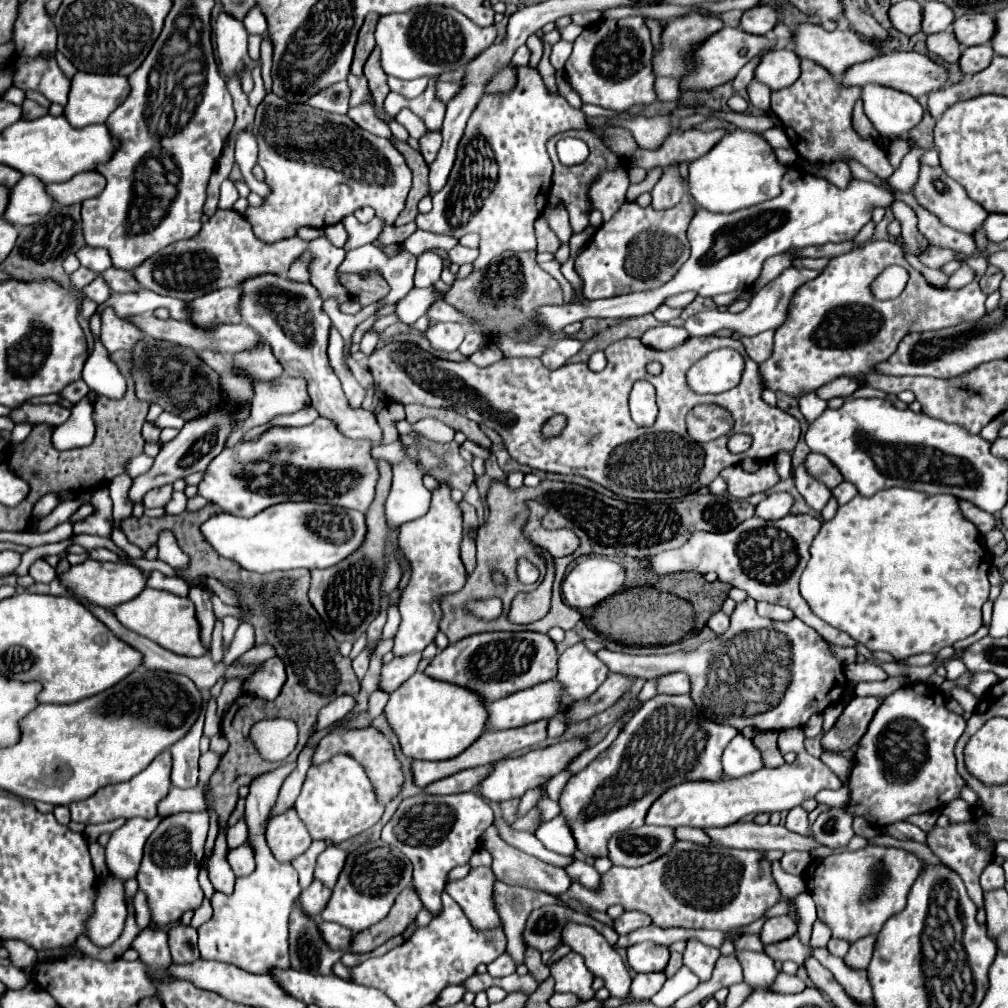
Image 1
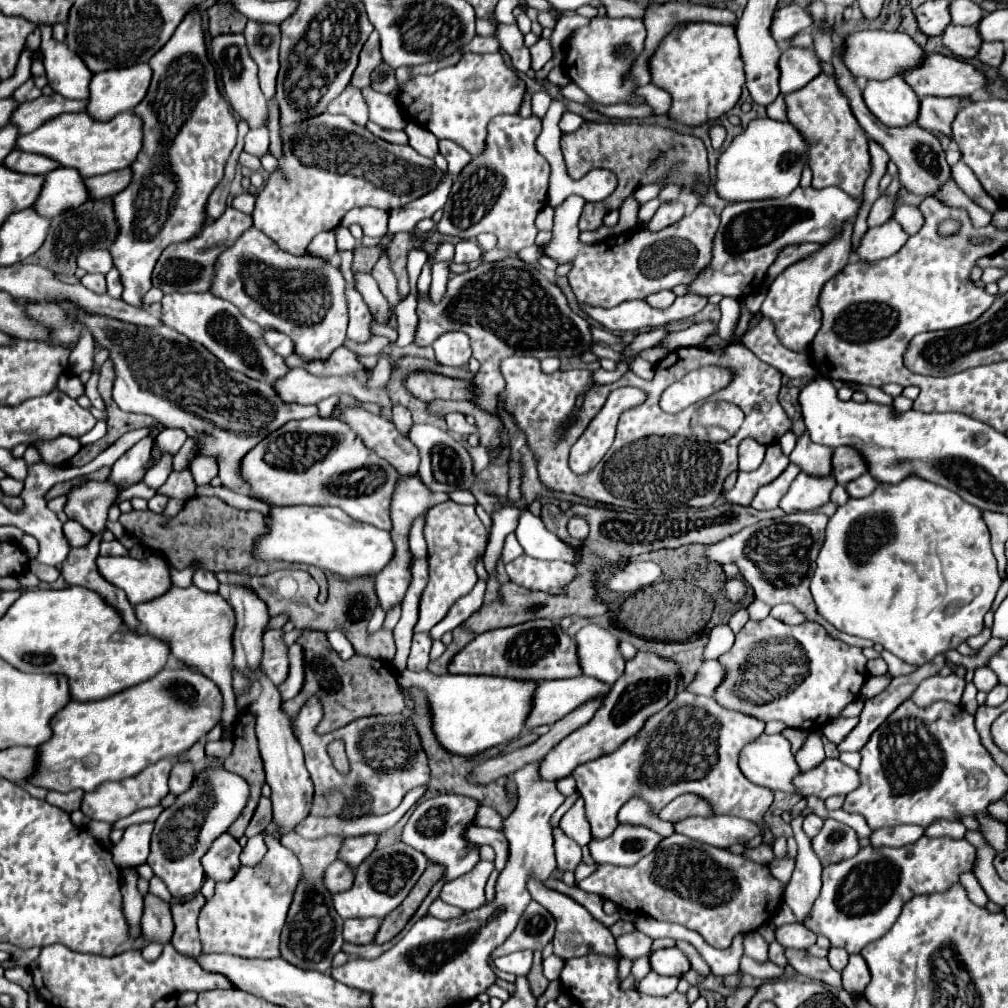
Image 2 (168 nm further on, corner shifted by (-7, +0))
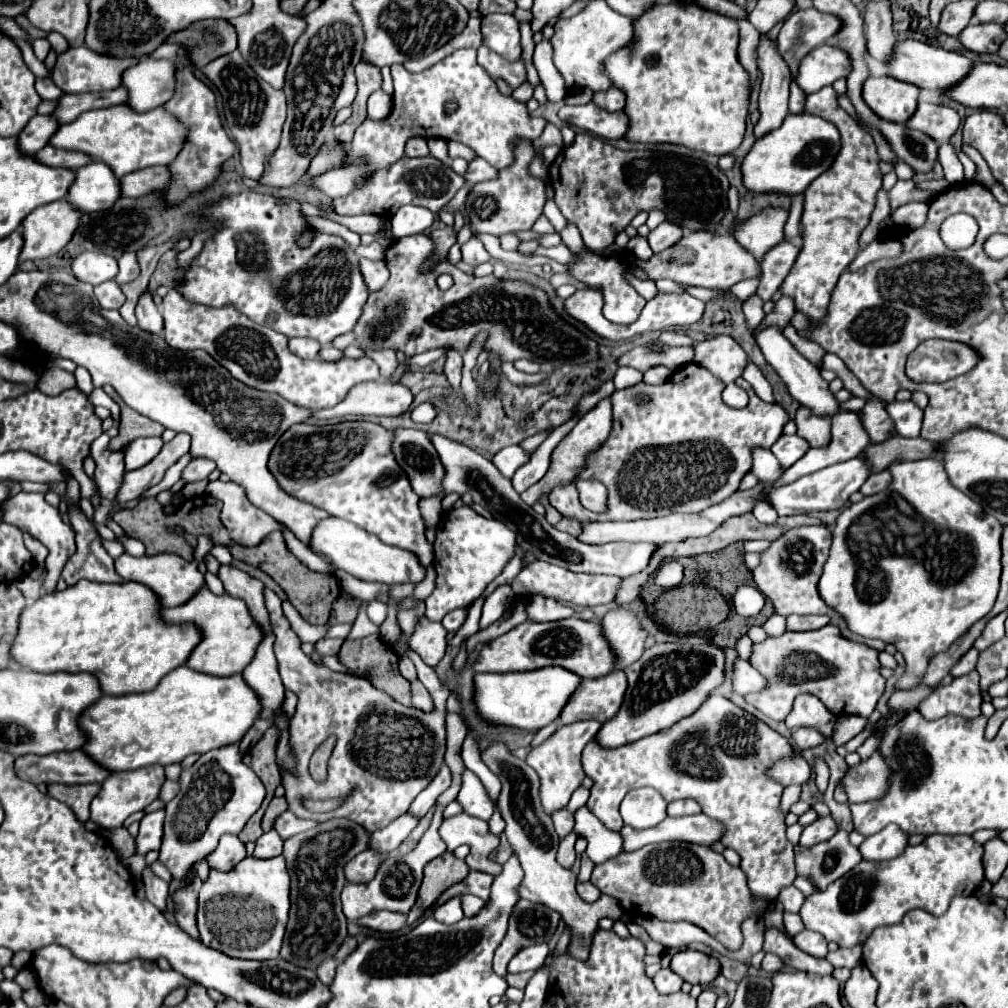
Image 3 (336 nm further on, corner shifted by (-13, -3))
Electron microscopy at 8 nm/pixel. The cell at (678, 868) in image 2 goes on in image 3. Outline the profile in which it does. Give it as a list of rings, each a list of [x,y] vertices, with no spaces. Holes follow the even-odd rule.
[[[679,841],[645,845],[637,851],[615,855],[595,865],[591,883],[601,893],[615,897],[625,913],[633,909],[639,915],[651,915],[663,921],[689,921],[703,927],[711,937],[733,951],[741,947],[743,919],[749,917],[751,911],[765,907],[765,901],[751,897],[741,867],[731,867],[721,853],[705,845]]]

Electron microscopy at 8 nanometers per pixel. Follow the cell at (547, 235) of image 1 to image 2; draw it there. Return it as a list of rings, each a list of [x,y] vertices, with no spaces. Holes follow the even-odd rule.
[[[545,206],[539,216],[537,216],[537,228],[539,230],[551,230],[553,228],[553,208],[551,206]]]

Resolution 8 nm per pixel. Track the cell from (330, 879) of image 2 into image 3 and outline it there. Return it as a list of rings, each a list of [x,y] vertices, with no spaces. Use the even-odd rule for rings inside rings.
[[[367,849],[367,851],[359,853],[357,857],[353,857],[345,865],[347,881],[351,881],[351,883],[367,883],[377,873],[377,867],[381,867],[381,859],[385,859],[385,857],[379,851],[373,851],[373,849]]]

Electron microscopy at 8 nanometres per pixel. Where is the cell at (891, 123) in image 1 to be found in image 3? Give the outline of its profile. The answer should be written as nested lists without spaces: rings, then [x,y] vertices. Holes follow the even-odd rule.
[[[869,77],[863,85],[863,101],[885,121],[905,123],[917,109],[919,89],[893,77]]]

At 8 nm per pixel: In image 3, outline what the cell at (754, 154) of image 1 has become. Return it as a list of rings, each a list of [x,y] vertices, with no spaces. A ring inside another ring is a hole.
[[[797,113],[787,115],[783,125],[765,137],[757,139],[743,161],[743,183],[757,193],[781,191],[789,195],[803,193],[813,179],[825,173],[841,151],[841,135],[833,123],[817,115]]]

